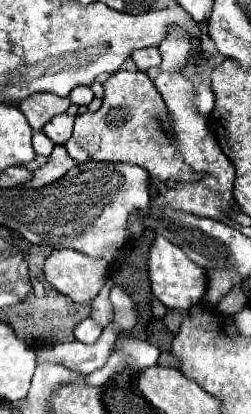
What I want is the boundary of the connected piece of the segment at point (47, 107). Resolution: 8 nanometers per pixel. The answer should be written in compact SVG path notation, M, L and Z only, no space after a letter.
M34 93L20 103L20 111L28 119L32 131L40 131L48 117L54 117L70 107L68 97L58 97L52 93Z

